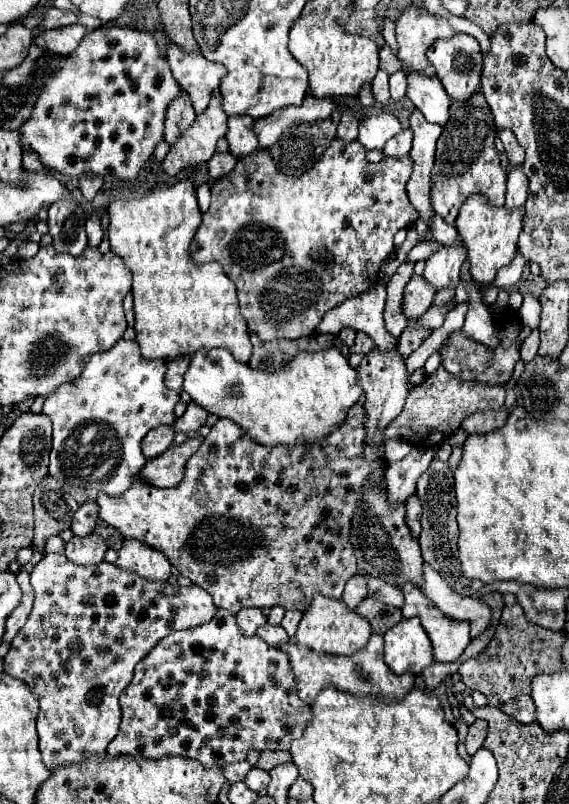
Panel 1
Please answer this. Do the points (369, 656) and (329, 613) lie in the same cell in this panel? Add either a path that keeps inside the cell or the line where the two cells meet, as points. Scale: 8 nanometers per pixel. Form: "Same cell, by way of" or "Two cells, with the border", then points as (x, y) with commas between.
Two cells, with the border (293, 639), (299, 646), (312, 648), (318, 653), (350, 656), (367, 645), (372, 633)

